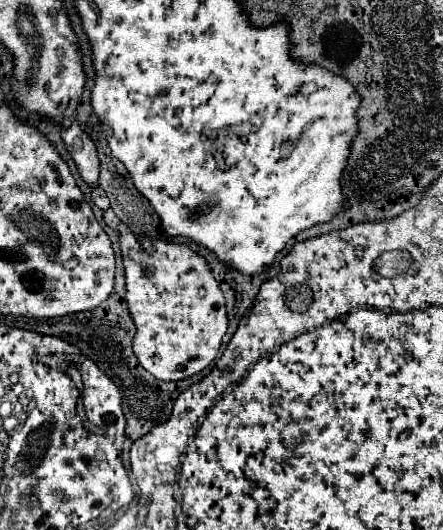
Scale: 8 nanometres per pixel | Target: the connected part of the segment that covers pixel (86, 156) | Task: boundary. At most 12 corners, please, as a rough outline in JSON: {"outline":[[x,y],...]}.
{"outline":[[73,121],[61,141],[106,225],[119,218],[99,187],[99,159],[93,139]]}

